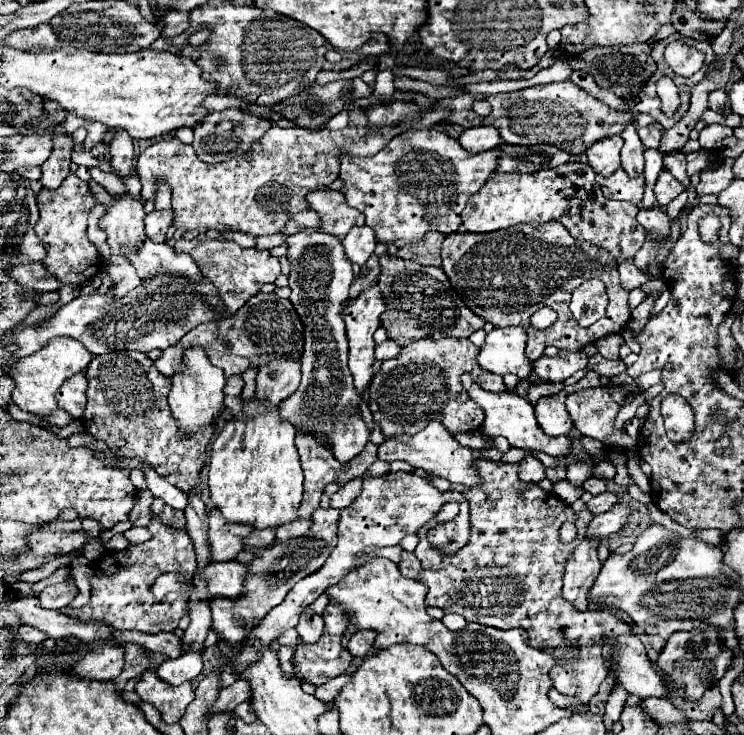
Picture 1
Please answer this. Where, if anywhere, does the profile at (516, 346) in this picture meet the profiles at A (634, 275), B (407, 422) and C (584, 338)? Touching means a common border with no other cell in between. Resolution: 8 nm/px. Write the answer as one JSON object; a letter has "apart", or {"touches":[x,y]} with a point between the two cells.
{"A":"apart","B":{"touches":[483,367]},"C":{"touches":[527,338]}}

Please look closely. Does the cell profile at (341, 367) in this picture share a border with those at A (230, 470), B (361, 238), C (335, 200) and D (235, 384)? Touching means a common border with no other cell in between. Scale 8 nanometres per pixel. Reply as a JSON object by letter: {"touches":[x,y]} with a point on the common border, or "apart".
{"A":{"touches":[286,420]},"B":{"touches":[345,252]},"C":{"touches":[330,234]},"D":"apart"}

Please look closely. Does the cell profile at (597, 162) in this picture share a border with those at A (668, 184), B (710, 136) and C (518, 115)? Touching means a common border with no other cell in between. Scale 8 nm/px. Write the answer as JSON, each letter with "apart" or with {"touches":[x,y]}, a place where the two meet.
{"A":"apart","B":"apart","C":{"touches":[599,140]}}

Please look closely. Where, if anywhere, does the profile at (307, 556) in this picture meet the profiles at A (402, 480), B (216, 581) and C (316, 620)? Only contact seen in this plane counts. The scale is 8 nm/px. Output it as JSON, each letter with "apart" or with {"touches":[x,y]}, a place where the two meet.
{"A":{"touches":[310,573]},"B":{"touches":[239,596]},"C":"apart"}

